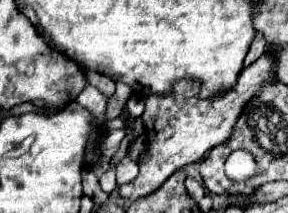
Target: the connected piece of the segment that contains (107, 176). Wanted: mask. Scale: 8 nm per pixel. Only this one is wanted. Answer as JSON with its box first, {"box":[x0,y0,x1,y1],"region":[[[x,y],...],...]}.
{"box":[99,167,117,193],"region":[[[109,167],[109,169],[101,175],[99,183],[101,183],[101,189],[103,189],[105,193],[115,191],[115,189],[117,189],[117,183],[115,183],[115,167]]]}

